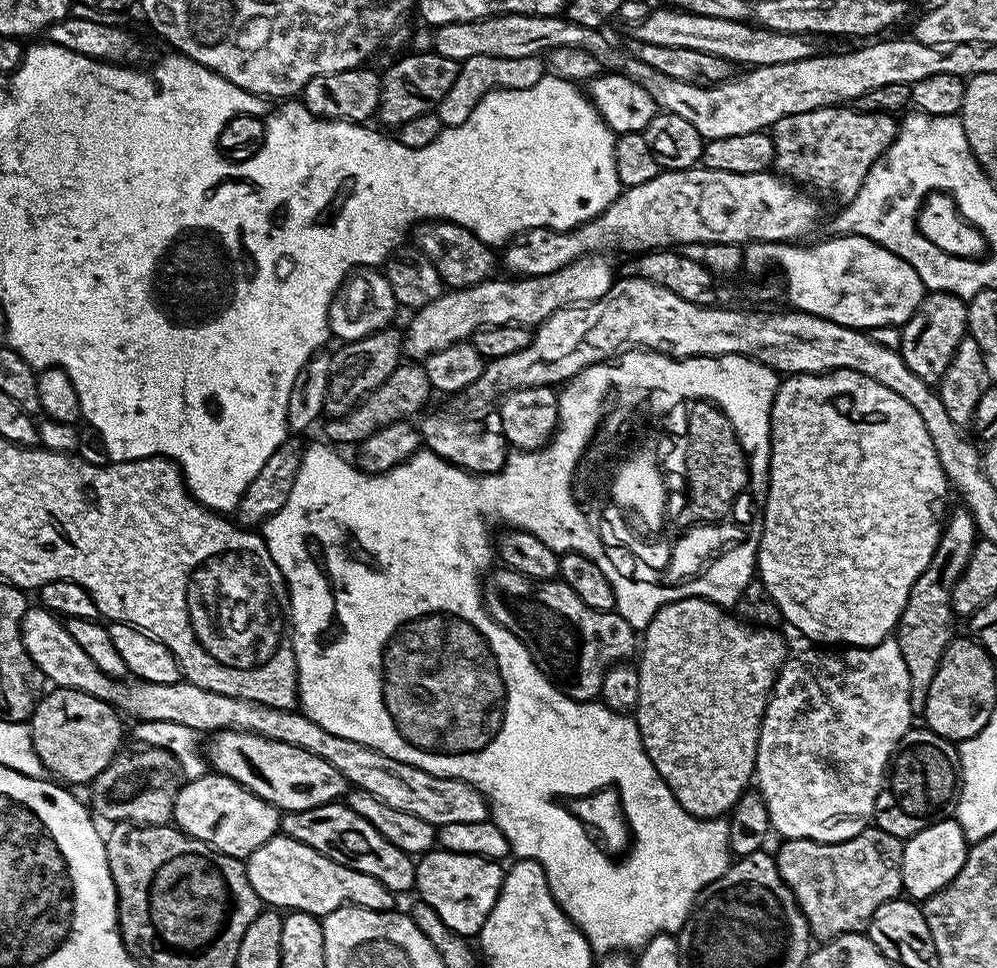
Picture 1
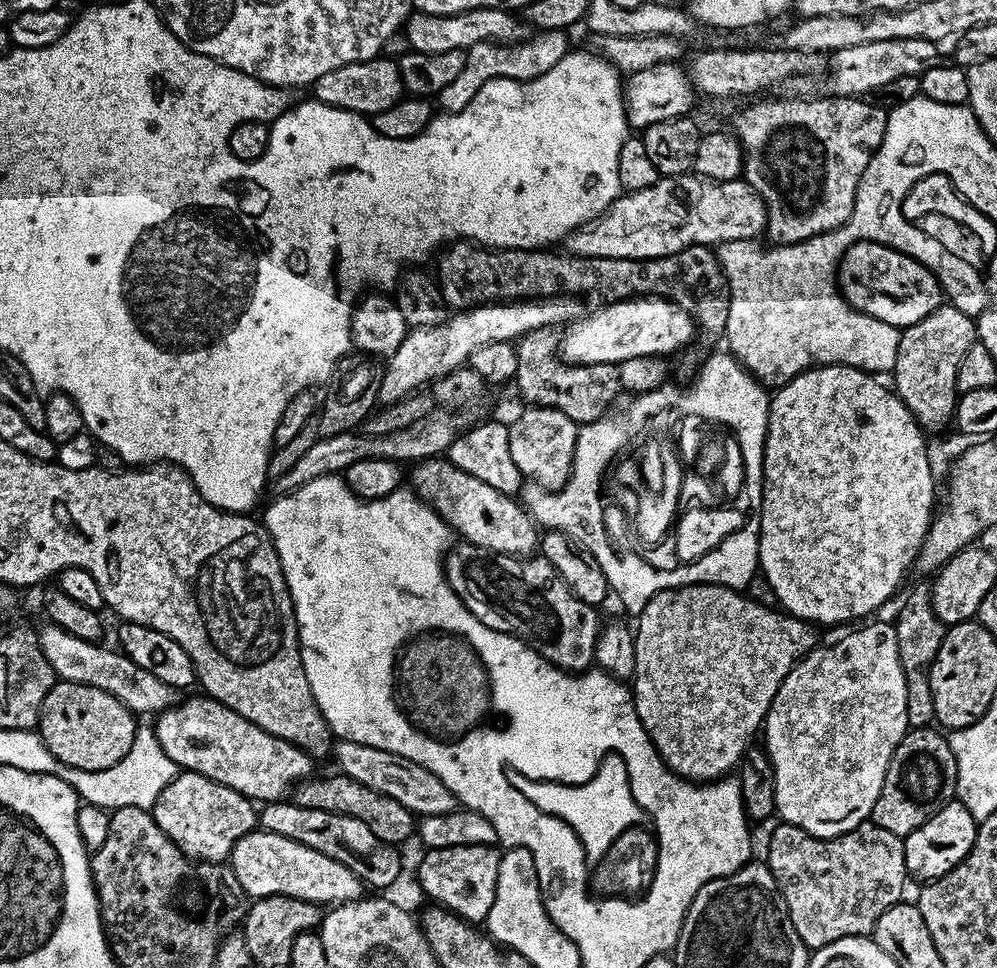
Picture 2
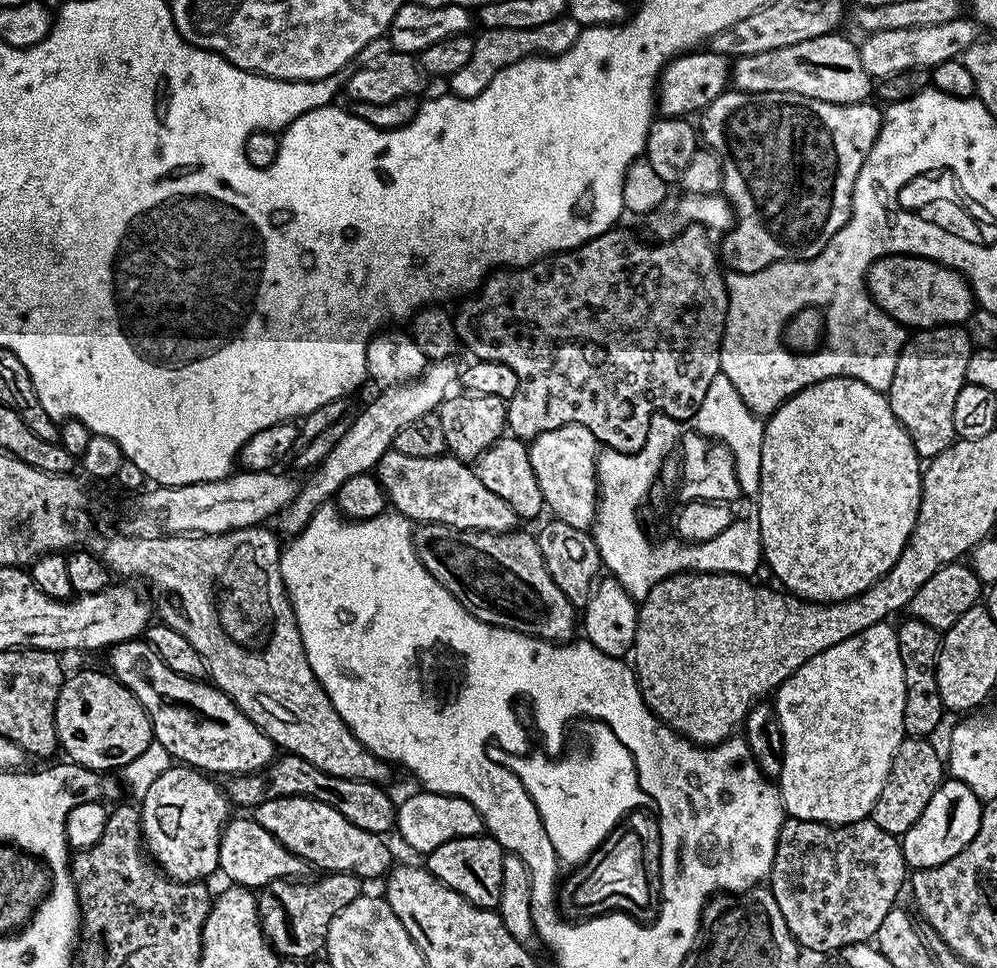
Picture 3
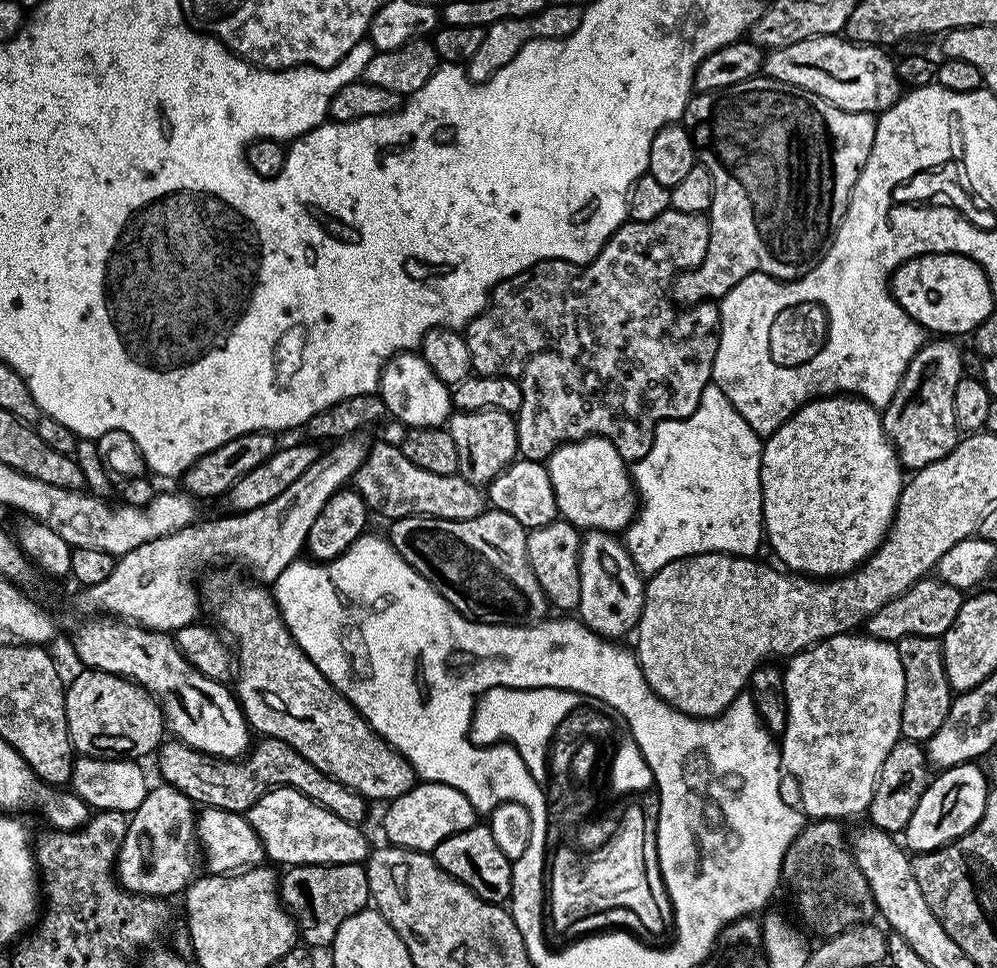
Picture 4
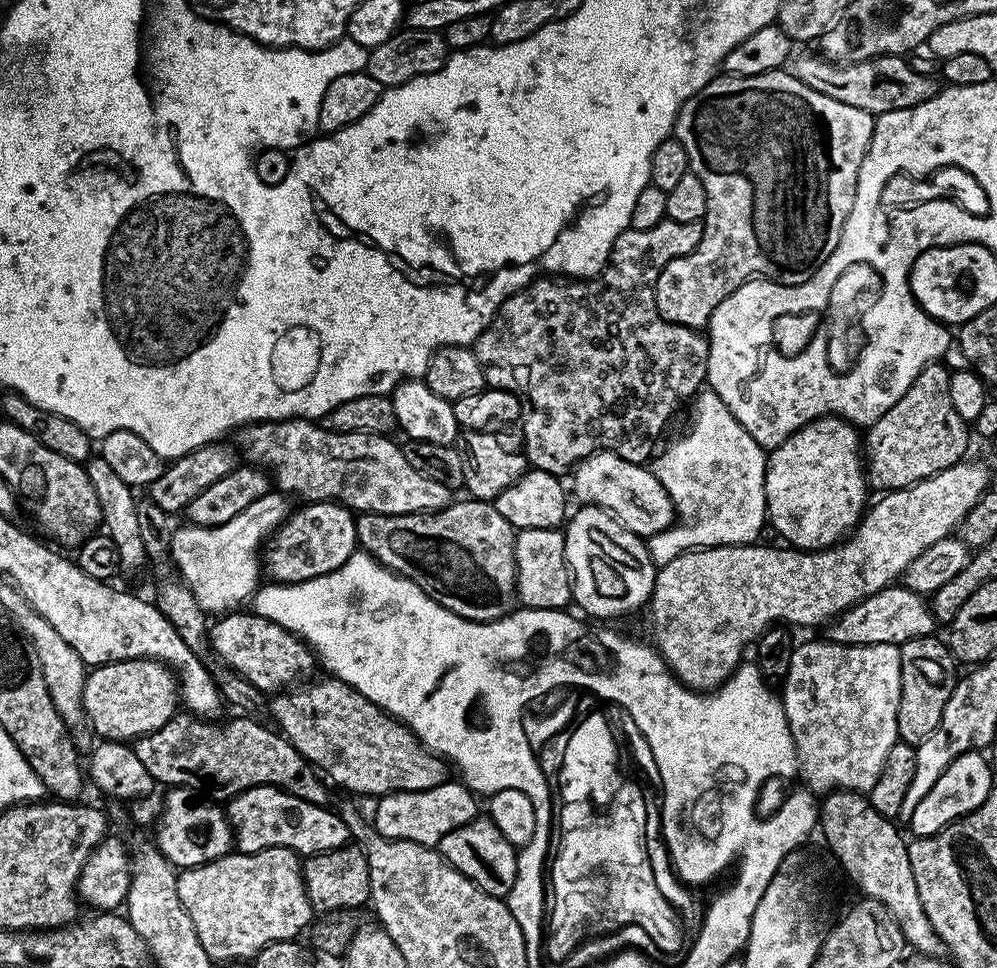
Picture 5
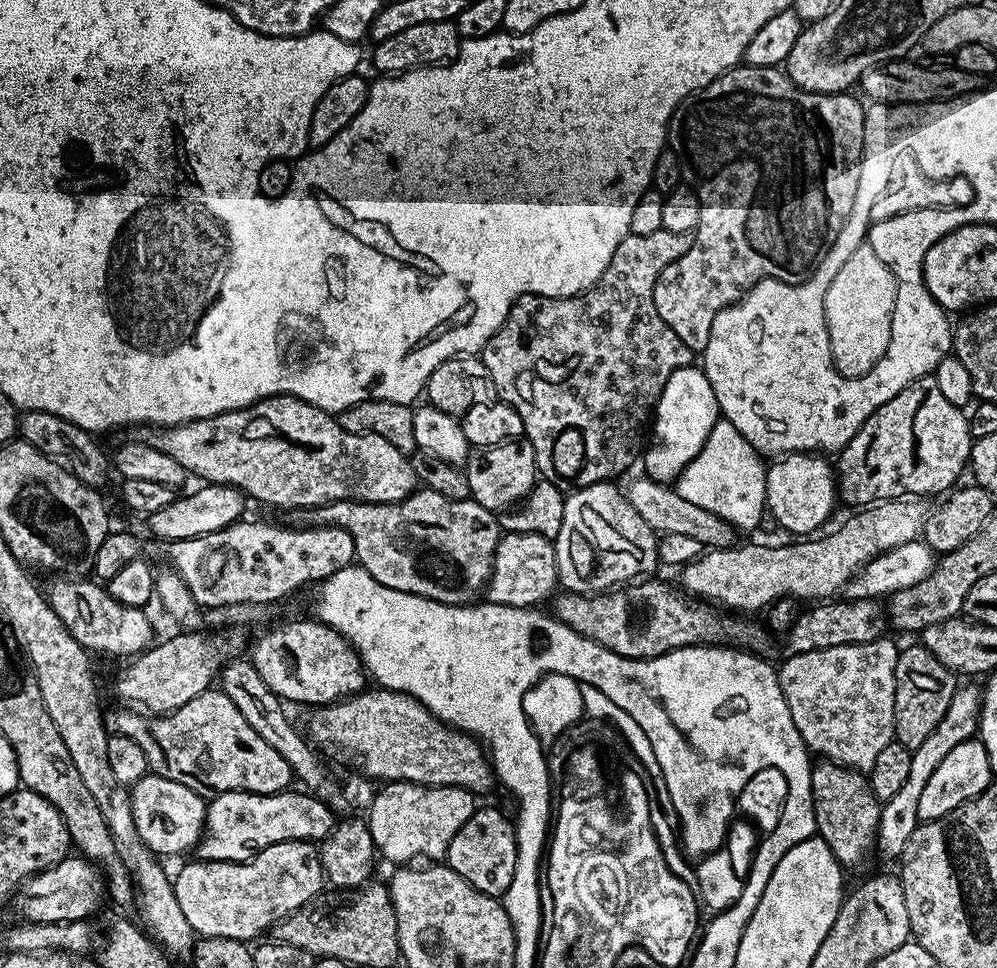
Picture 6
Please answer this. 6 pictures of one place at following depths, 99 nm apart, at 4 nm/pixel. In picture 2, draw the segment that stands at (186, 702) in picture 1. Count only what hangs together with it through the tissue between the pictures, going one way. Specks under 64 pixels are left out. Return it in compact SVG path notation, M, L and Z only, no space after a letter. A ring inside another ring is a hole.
M51 622L45 625L45 628L39 629L38 632L40 649L43 650L46 660L50 662L51 668L59 679L106 690L138 716L159 714L175 703L175 689L166 686L161 679L156 678L150 671L144 670L142 666L138 666L123 652L106 648L97 641L74 638L74 634L62 630ZM337 739L334 744L334 756L341 773L354 782L362 782L362 786L370 786L370 790L378 790L386 794L386 798L395 798L406 806L417 817L434 814L450 814L457 811L458 801L455 794L430 770L418 766L418 762L410 762L410 758L402 758L402 754L390 754L390 750L378 750L374 746L366 746L362 742Z

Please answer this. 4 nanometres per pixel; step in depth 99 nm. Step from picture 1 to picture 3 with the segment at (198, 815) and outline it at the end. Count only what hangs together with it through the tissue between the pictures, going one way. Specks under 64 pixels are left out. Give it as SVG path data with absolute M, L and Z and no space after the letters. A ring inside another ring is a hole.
M173 764L154 780L140 800L145 847L151 859L174 881L199 882L219 871L221 834L231 817L227 795L207 775L189 765Z

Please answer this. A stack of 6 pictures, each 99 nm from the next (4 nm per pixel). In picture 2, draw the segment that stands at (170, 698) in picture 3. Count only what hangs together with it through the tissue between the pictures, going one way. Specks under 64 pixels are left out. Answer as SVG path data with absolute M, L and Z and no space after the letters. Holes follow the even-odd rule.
M199 694L193 700L185 704L177 703L168 707L155 717L154 731L162 750L170 754L177 769L196 772L198 775L205 775L222 786L232 787L243 796L247 796L253 802L276 802L287 797L293 787L302 780L307 780L313 775L313 757L297 746L270 734L259 728L254 722L242 718L227 704L219 704L218 701L209 698L207 695Z

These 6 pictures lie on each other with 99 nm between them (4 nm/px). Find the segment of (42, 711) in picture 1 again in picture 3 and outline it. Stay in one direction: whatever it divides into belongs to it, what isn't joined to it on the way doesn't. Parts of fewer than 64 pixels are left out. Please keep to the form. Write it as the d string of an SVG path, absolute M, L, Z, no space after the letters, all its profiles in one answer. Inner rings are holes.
M76 672L67 677L54 710L56 739L73 764L108 774L111 768L123 770L142 750L153 744L152 723L147 710L121 680L104 672Z

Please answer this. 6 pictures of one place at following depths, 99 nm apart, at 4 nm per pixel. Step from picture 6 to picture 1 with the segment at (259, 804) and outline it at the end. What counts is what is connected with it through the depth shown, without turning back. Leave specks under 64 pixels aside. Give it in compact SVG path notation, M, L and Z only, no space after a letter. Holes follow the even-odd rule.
M337 802L326 806L314 806L314 810L298 810L285 812L280 818L280 832L294 838L294 842L302 842L310 846L310 850L318 850L326 854L334 862L342 866L350 866L350 870L358 870L362 874L370 874L370 878L378 878L382 886L392 893L412 892L416 883L416 860L407 856L394 842L386 842L366 818L358 818L347 803Z

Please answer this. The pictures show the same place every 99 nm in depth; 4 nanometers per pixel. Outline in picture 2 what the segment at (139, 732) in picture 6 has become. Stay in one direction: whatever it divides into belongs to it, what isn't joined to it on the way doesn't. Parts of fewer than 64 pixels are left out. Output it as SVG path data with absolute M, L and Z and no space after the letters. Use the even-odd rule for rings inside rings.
M343 774L336 776L320 776L300 781L290 793L291 803L310 810L326 810L330 814L342 814L350 818L358 818L358 822L366 822L370 830L374 830L377 838L393 846L401 846L408 839L413 839L418 828L418 820L413 812L406 810L402 802L395 798L386 798L378 790L370 790L370 786L362 786L362 782L354 782L354 778Z

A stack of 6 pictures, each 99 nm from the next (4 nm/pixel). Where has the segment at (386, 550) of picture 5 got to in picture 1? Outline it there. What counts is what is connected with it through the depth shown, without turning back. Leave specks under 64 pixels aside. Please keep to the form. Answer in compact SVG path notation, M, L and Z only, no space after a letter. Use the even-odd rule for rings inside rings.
M500 566L487 573L482 591L484 607L493 620L498 621L503 628L510 630L510 634L514 634L523 642L533 662L572 700L596 700L600 696L604 675L609 668L627 661L628 655L637 651L638 632L634 625L626 622L626 618L622 618L615 610L603 612L586 606L586 602L582 602L582 598L578 598L578 594L574 594L574 590L570 590L570 586L566 586L559 578L531 580L512 568Z

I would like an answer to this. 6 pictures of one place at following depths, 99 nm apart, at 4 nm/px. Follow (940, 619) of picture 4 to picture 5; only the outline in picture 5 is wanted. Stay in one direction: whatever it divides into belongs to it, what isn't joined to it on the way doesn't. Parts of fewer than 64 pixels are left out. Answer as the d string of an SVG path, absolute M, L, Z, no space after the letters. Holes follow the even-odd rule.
M889 586L878 590L878 594L870 594L862 602L848 608L826 628L827 639L833 644L849 644L850 646L874 646L875 644L905 644L919 636L933 635L938 621L932 615L929 601L921 593L910 587Z

